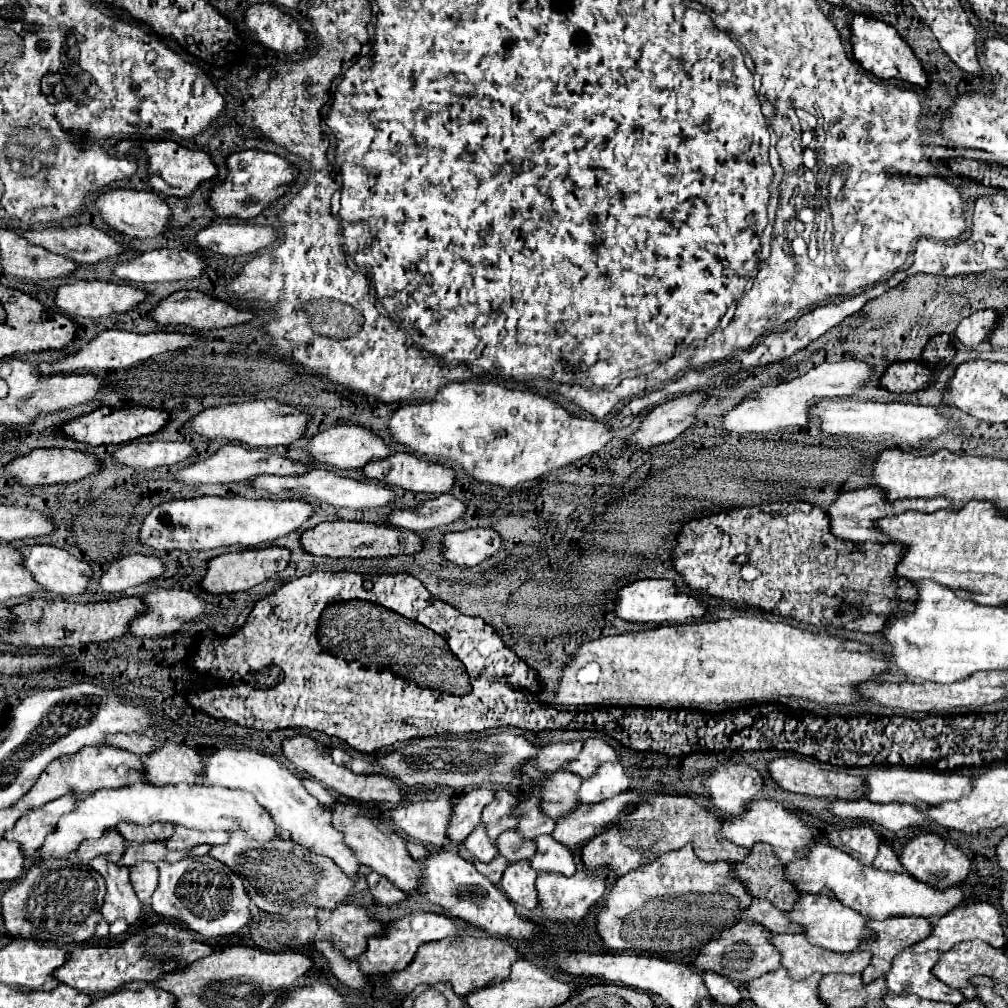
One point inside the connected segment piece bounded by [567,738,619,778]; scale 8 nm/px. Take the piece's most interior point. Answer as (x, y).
(595, 752)

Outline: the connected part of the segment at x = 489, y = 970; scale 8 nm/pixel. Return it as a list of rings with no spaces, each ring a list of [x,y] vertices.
[[[459,936],[459,938],[445,938],[437,942],[423,944],[413,962],[399,972],[387,976],[389,990],[395,994],[411,994],[419,984],[437,984],[437,982],[451,982],[457,994],[467,996],[479,988],[491,986],[495,982],[505,982],[511,974],[511,966],[515,960],[521,958],[521,950],[515,944],[497,944],[497,938],[473,938],[473,936]]]

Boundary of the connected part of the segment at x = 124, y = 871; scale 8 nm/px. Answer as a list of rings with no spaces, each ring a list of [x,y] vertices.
[[[93,858],[89,864],[105,878],[107,884],[105,902],[101,908],[103,918],[109,924],[115,922],[115,918],[125,918],[129,924],[135,924],[141,914],[141,902],[129,882],[129,868],[117,866],[107,858]]]

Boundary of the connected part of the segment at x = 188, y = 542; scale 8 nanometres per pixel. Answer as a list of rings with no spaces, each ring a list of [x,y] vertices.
[[[201,496],[201,498],[173,498],[155,506],[139,528],[139,544],[153,550],[203,550],[219,546],[245,546],[253,548],[265,542],[271,542],[279,536],[285,536],[297,530],[309,516],[313,506],[303,500],[247,500],[247,498],[219,498],[219,496]]]

